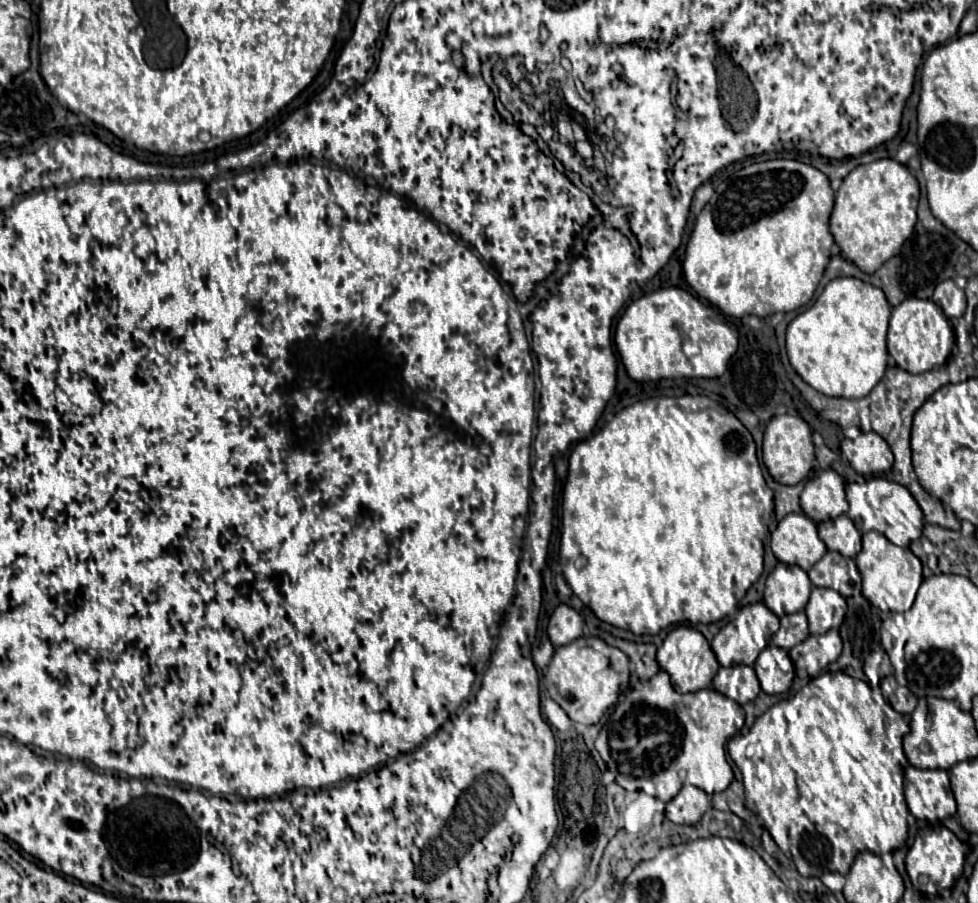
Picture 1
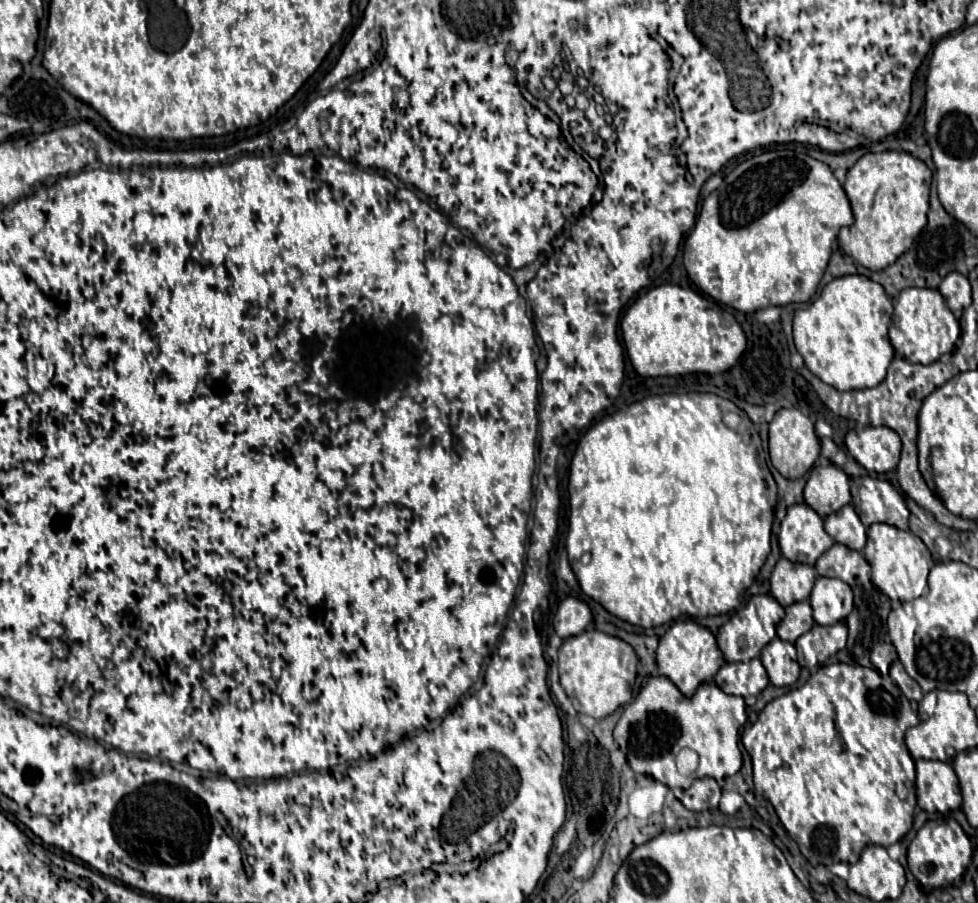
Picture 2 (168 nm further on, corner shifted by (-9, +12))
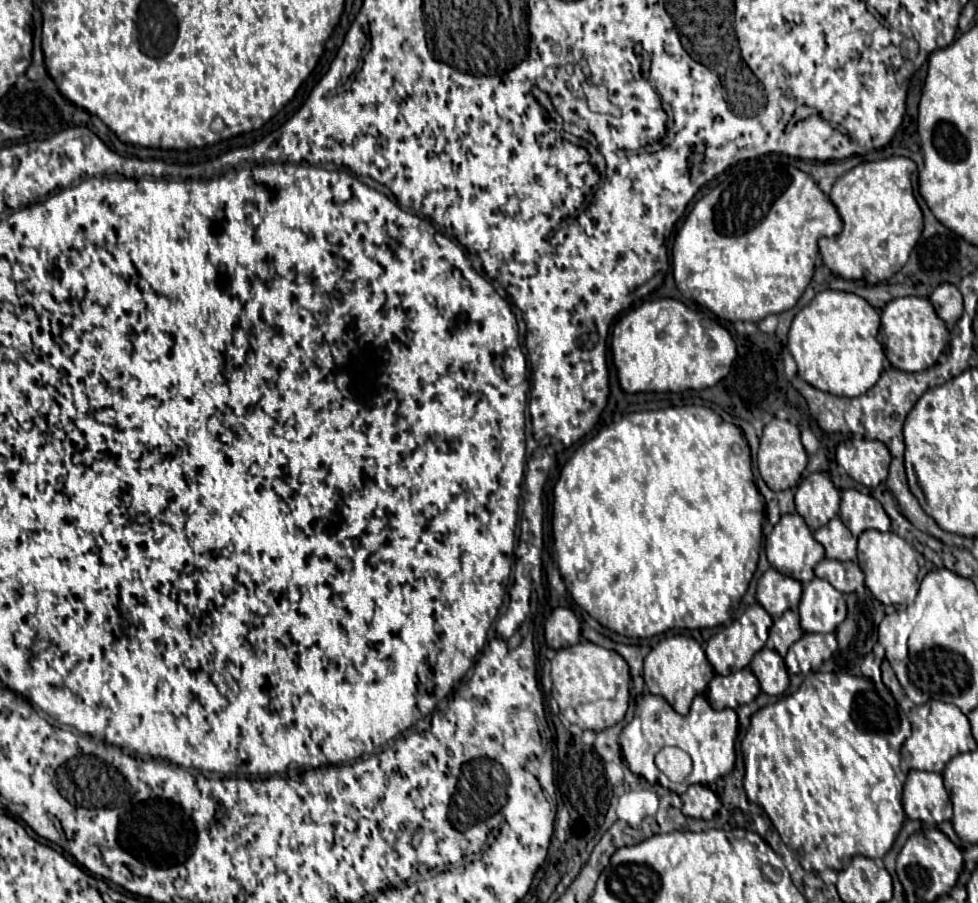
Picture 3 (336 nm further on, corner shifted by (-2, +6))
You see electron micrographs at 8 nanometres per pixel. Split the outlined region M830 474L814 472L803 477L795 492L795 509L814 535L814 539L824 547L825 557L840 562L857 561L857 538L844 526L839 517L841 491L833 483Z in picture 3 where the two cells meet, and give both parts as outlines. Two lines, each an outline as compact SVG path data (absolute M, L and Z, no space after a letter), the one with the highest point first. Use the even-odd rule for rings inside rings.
M814 472L809 476L803 477L795 492L795 509L798 515L802 516L804 522L812 533L819 530L821 526L828 524L832 518L839 517L839 508L841 501L841 491L833 483L830 474Z
M840 517L832 518L813 535L824 547L826 558L840 562L857 561L857 538L852 536Z

